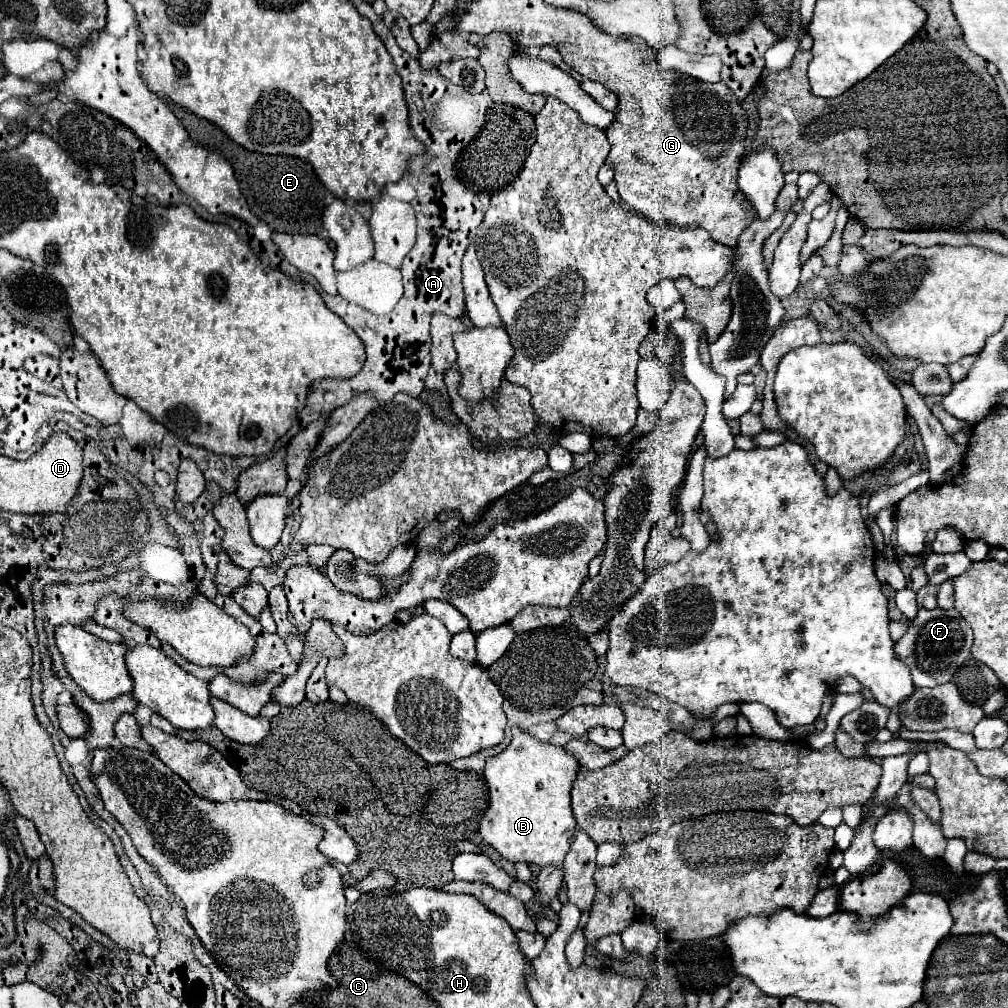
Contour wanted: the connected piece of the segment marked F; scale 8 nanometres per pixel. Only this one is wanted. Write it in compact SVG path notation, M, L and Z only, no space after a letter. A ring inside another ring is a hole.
M919 608L917 616L911 620L907 632L897 640L895 652L897 658L907 662L913 682L919 688L933 688L937 684L945 684L953 678L953 674L959 670L959 666L969 658L973 646L973 632L969 622L955 610L925 610Z

